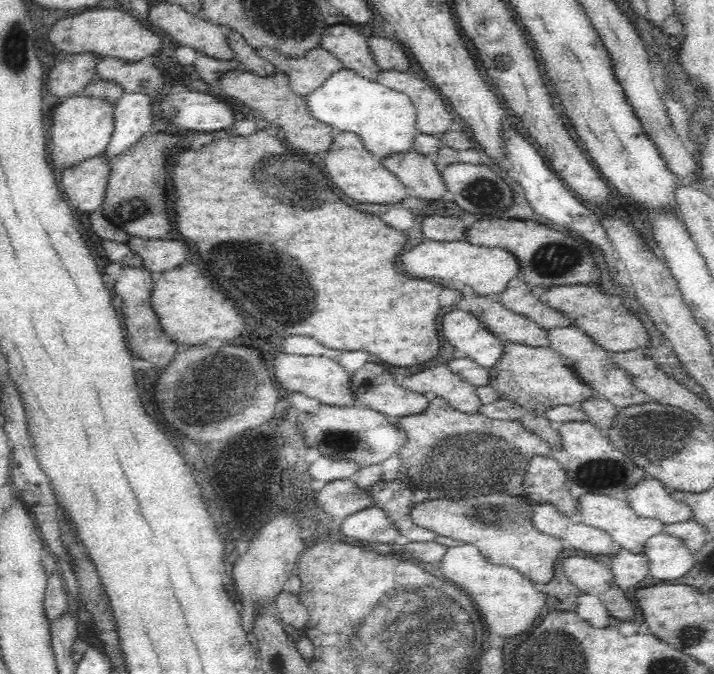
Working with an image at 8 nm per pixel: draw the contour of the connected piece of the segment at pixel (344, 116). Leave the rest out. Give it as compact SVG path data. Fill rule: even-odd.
M345 68L334 74L322 84L322 88L306 95L306 99L314 117L340 132L355 132L364 137L366 147L379 158L412 151L421 133L418 129L418 107L406 92L367 79L352 69Z

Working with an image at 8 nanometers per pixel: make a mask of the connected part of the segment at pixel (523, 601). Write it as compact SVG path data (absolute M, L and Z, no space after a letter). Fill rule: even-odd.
M472 543L450 547L436 569L476 599L490 630L504 638L516 638L530 632L538 624L542 608L550 604L550 594L543 592L529 576L509 564L491 561Z

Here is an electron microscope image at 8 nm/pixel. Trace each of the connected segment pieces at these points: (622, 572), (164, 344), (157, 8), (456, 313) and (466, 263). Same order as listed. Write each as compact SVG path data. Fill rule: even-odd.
M622 549L620 554L612 557L610 567L620 587L625 589L630 586L638 586L640 582L650 578L650 556L646 553Z
M145 265L123 266L120 275L115 280L114 289L118 297L117 302L122 305L121 311L126 320L130 350L136 357L167 366L183 346L173 336L168 335L162 325L160 315L152 305L151 297L155 279L156 275Z
M158 3L152 5L150 14L148 14L148 23L154 24L158 29L171 34L180 45L191 46L199 50L201 54L214 57L218 60L232 60L235 53L231 49L230 41L228 41L228 30L222 25L216 25L204 16L188 12L180 4Z
M456 309L450 312L442 331L452 346L484 367L494 368L504 358L505 341L469 311Z
M425 240L414 247L408 254L402 254L404 270L412 276L422 278L438 278L438 281L458 281L474 287L474 291L481 296L489 296L506 292L509 283L522 276L521 261L514 252L506 248L488 248L474 245L469 241L440 242L438 240Z

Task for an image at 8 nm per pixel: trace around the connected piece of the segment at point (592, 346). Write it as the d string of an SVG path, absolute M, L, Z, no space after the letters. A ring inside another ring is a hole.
M565 326L550 329L549 346L554 347L568 360L572 361L581 379L596 389L598 397L606 397L622 408L652 401L652 396L642 391L635 384L634 376L614 361L614 351L610 351L604 345L598 343L594 337L588 335L582 328L578 326Z

